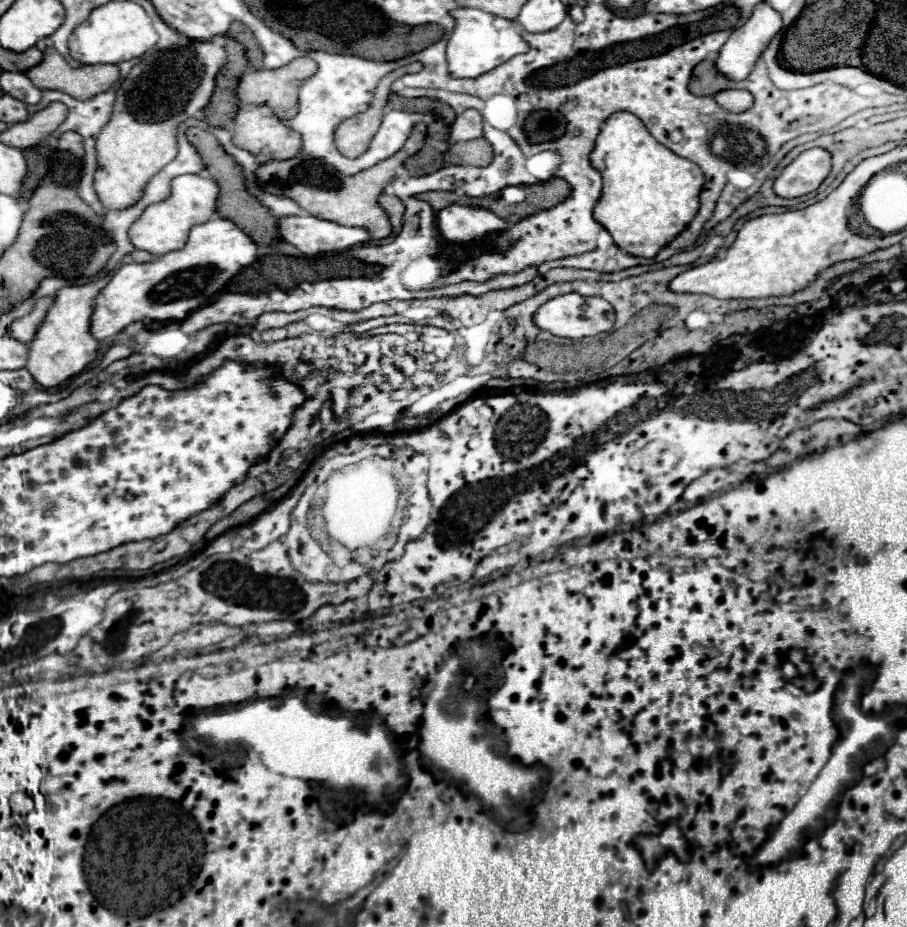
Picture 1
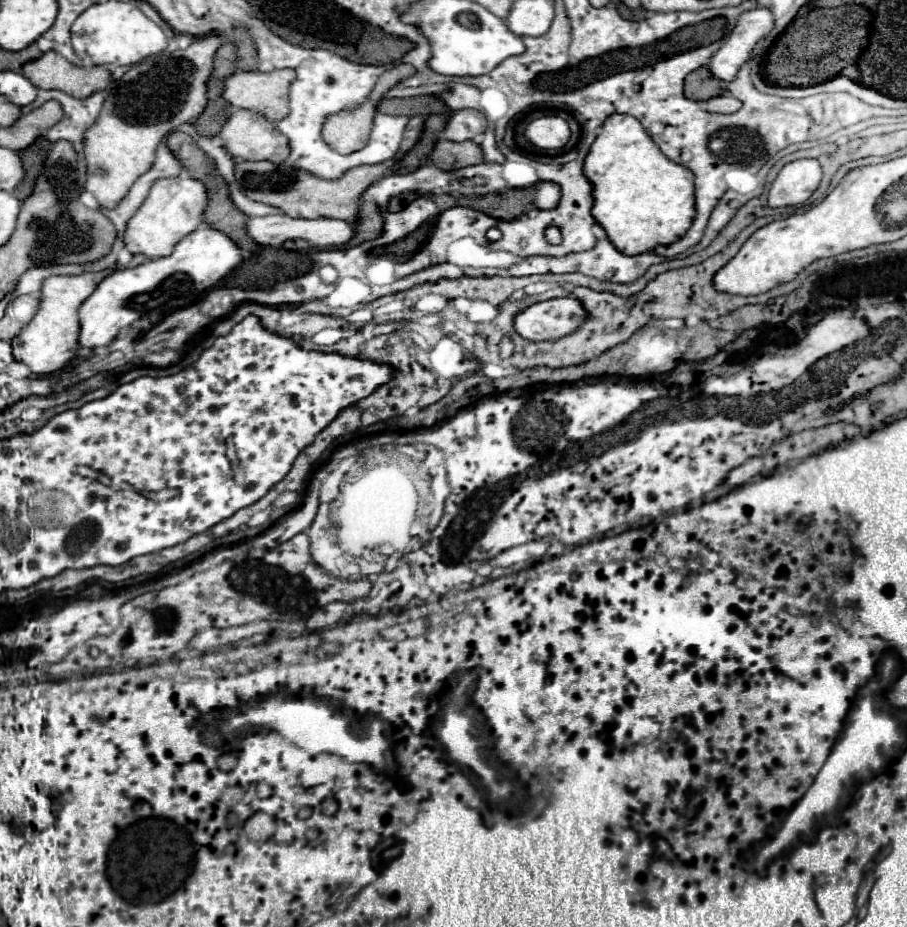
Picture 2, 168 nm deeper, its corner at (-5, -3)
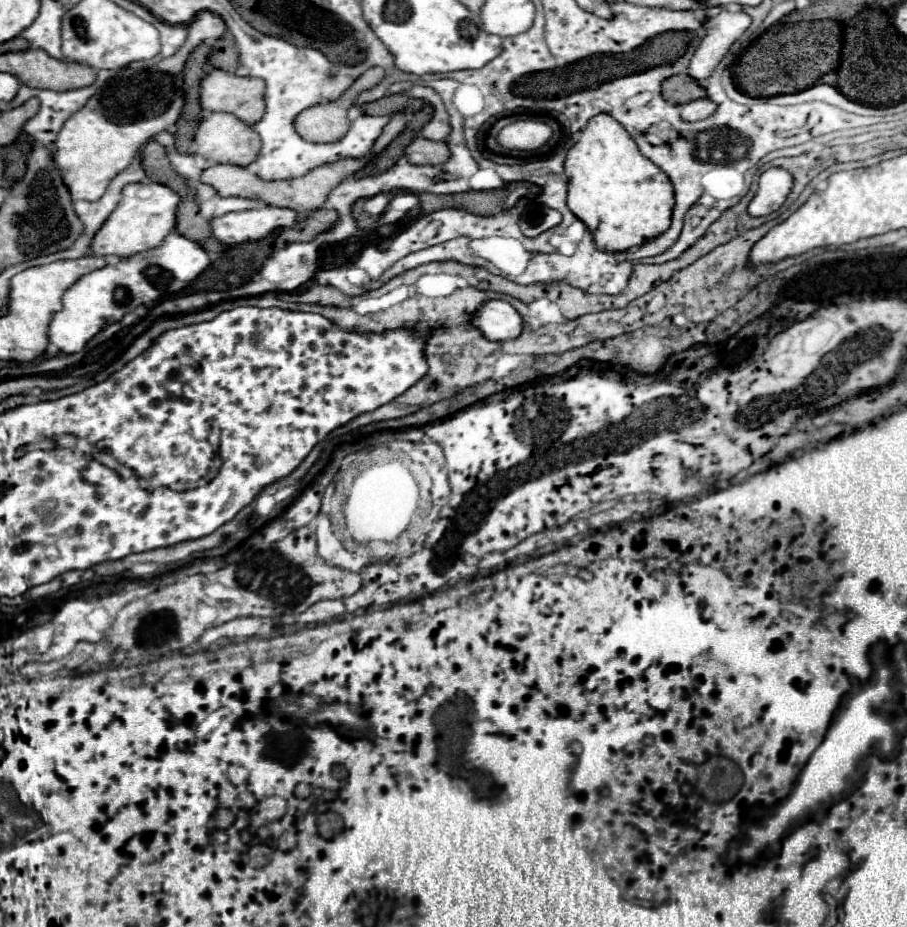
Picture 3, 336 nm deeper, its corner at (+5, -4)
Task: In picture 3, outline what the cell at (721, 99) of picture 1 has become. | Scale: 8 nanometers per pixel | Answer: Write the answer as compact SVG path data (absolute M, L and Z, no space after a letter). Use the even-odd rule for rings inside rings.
M697 99L697 101L691 101L681 107L681 117L685 121L701 121L701 119L707 119L709 115L713 115L715 111L717 111L717 105L713 101Z

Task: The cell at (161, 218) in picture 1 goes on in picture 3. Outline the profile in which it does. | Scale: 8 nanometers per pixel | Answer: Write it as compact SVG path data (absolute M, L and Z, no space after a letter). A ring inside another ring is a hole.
M149 181L127 185L117 209L109 215L107 223L97 231L93 239L93 253L103 257L131 257L151 247L159 247L163 239L177 229L177 207L179 195L163 183Z

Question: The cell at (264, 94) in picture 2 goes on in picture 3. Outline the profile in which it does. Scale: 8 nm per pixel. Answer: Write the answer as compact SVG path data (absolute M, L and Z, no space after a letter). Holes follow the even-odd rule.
M209 69L201 81L201 107L233 113L249 125L265 115L265 81L239 77L221 69Z

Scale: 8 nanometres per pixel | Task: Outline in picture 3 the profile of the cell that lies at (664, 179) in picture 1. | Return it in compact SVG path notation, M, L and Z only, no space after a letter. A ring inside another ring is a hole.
M595 115L565 159L569 209L587 225L601 251L623 253L639 247L671 225L675 191L671 179L647 159L625 127L611 115Z

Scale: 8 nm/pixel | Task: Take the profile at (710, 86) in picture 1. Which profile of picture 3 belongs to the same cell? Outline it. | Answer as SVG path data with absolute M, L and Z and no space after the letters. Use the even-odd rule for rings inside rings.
M681 73L681 75L673 75L669 79L663 81L661 85L663 89L663 97L671 103L689 103L689 101L695 101L695 99L703 99L707 97L705 89L701 87L699 81L695 81L691 75L687 73Z

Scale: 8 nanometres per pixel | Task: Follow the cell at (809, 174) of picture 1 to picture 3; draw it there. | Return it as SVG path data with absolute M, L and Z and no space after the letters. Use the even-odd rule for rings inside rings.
M771 167L761 173L759 189L749 203L749 215L763 217L777 211L793 189L793 175L787 169Z

